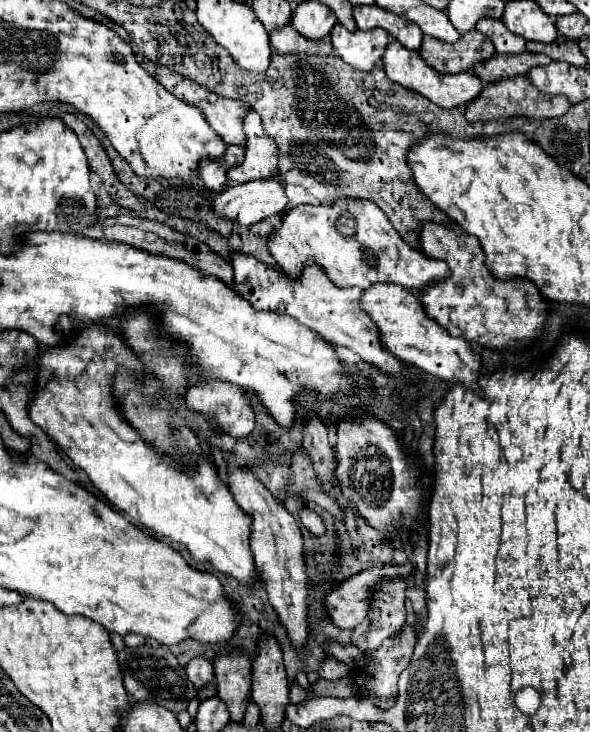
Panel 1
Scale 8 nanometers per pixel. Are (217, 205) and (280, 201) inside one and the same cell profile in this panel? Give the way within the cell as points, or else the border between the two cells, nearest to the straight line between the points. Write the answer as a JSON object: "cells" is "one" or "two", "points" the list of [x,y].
{"cells":"one","points":[[220,203],[234,193]]}

